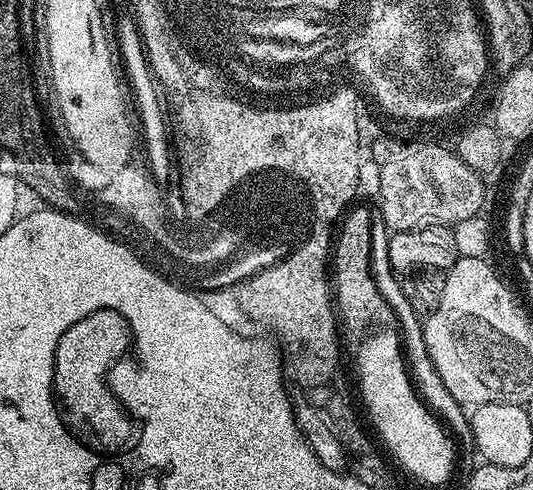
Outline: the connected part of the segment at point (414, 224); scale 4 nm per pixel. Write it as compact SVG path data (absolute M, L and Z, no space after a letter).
M439 143L421 144L409 153L401 153L382 166L380 184L380 216L389 233L413 232L430 226L454 226L477 211L478 182L481 173L466 166L452 151Z

